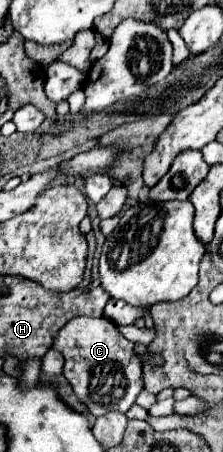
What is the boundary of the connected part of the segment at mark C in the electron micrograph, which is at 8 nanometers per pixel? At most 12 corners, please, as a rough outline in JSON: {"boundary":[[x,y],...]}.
{"boundary":[[72,318],[54,348],[90,414],[128,412],[142,360],[114,322]]}

